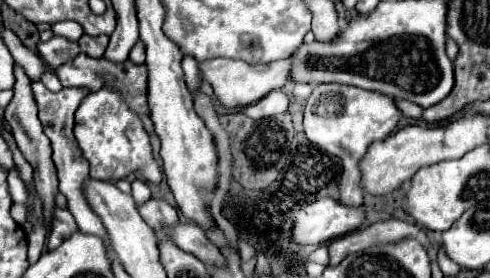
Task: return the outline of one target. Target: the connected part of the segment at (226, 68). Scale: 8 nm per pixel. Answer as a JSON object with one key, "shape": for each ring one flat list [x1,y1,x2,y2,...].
{"shape":[[213,59,207,63,201,63,203,81,209,81,213,85,213,91,217,99,225,107,245,107,253,101,259,101,267,93,275,89,283,89,291,83,291,59,265,63,265,65,251,65,245,61,233,61,233,59]]}

